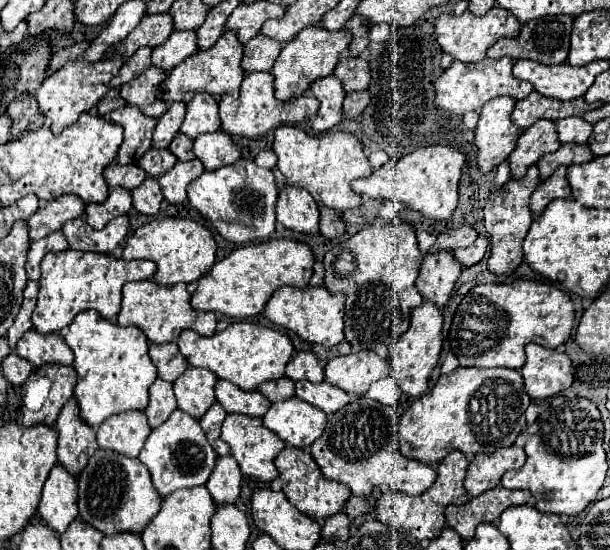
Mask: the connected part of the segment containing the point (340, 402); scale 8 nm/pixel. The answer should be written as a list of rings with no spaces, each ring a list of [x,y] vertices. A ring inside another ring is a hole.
[[[298,380],[296,382],[296,396],[314,404],[316,408],[320,408],[326,414],[336,412],[350,402],[350,398],[344,390],[336,388],[334,384],[330,384],[326,380],[322,380],[318,384],[312,384],[308,380]]]

